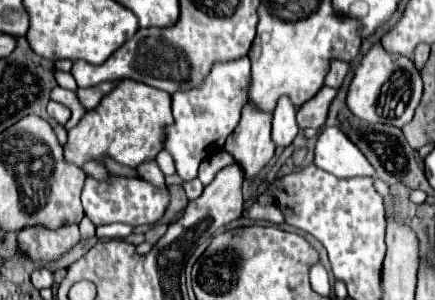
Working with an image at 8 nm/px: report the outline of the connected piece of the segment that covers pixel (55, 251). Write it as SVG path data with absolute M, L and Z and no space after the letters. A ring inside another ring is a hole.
M78 224L62 226L56 230L44 226L28 226L18 232L20 250L28 252L28 256L36 260L56 260L60 258L66 248L72 248L80 240Z

